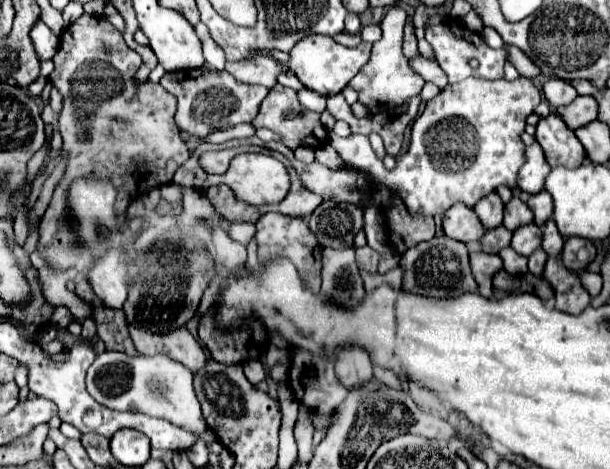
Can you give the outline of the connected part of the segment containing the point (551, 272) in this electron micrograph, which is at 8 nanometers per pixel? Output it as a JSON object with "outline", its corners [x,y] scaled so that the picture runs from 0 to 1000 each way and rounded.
{"outline":[[[897,550],[890,593],[910,618],[910,657],[930,670],[949,670],[956,657],[966,652],[969,631],[956,614],[949,584],[930,576],[913,550]]]}

